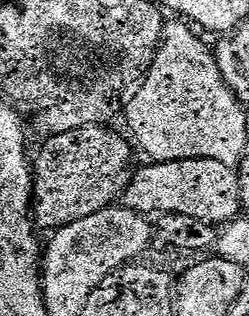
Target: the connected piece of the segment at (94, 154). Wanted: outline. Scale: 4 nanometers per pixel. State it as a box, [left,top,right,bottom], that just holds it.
[33,125,132,230]

